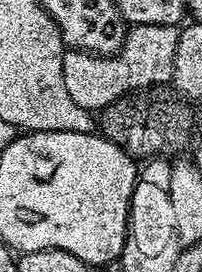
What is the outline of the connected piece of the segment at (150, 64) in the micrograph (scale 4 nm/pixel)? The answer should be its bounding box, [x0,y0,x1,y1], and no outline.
[63,24,179,112]

